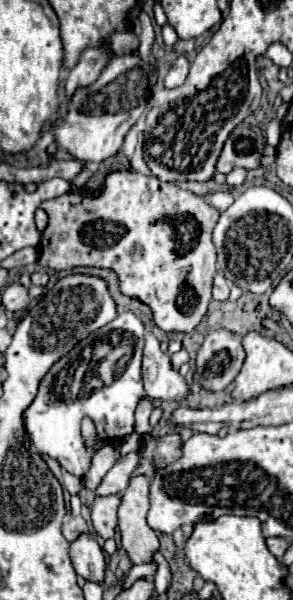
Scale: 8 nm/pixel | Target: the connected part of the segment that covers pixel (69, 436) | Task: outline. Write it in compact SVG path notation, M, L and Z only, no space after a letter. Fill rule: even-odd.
M122 312L122 314L118 314L116 320L112 320L110 324L106 324L104 328L100 328L98 332L88 336L84 342L74 346L64 358L60 358L60 362L56 362L56 366L52 366L52 370L44 376L44 382L40 382L40 390L38 390L32 406L24 412L26 430L32 438L32 446L40 454L48 454L48 456L56 458L62 464L62 468L66 468L70 474L82 478L90 466L92 454L98 448L106 446L110 442L108 438L114 438L114 444L118 444L118 438L126 438L128 434L132 434L136 404L146 396L144 388L142 388L142 374L140 374L142 346L144 346L142 320L132 312ZM122 336L124 336L124 340L130 338L130 344L134 346L134 356L128 362L128 366L124 368L124 372L110 386L102 386L100 390L92 390L92 392L82 392L80 390L82 374L76 376L76 370L86 370L90 366L94 342L100 338L108 338L110 344L116 346ZM84 416L90 416L98 430L98 444L94 448L84 446L82 436L80 436L80 422Z

